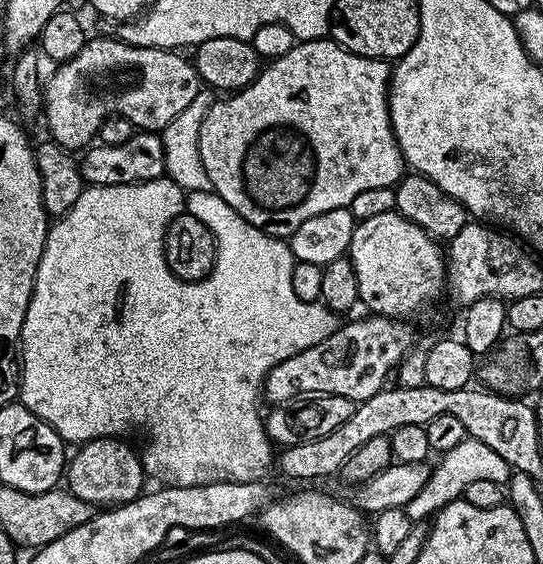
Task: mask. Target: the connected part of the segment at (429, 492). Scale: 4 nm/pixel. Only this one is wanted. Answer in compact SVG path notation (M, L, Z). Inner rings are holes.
M466 436L465 441L459 443L459 447L451 447L451 451L440 454L438 461L441 462L437 466L435 464L432 466L427 483L423 483L419 495L415 495L415 499L411 499L411 503L405 505L406 515L415 523L421 523L432 518L443 506L458 500L470 483L488 479L490 483L505 485L511 476L507 459L503 459L498 452L487 447L487 443L476 441L470 436Z

